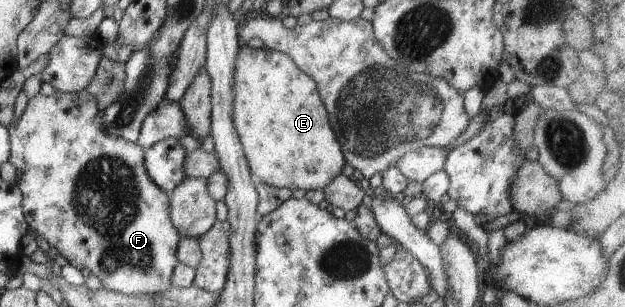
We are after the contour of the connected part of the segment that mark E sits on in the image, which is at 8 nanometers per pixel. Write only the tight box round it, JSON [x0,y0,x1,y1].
[232,44,346,189]

